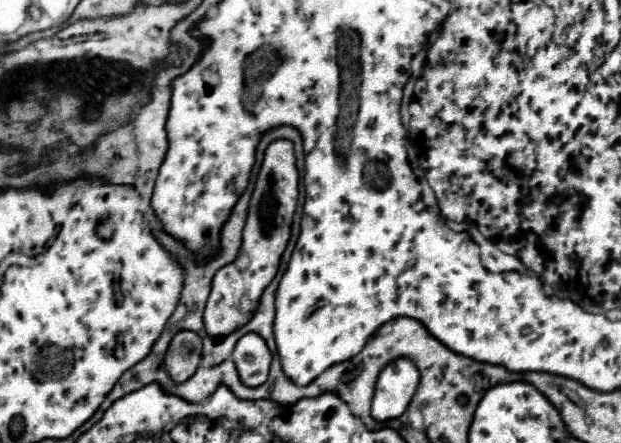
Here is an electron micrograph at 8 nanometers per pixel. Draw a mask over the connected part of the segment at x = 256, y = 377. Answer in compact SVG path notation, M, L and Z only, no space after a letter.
M244 334L232 352L232 360L238 368L240 380L246 386L256 388L256 386L266 382L268 368L272 362L272 354L270 354L262 336Z

